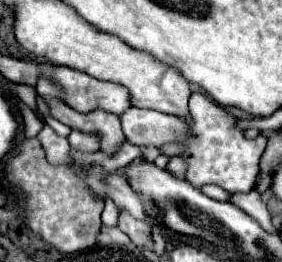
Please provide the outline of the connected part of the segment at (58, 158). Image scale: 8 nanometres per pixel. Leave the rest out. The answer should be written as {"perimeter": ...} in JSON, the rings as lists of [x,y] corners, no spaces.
{"perimeter":[[[45,125],[39,135],[37,135],[43,151],[45,151],[45,157],[51,165],[67,165],[67,167],[77,167],[73,157],[71,157],[71,147],[67,143],[65,137],[59,137],[49,125]]]}

